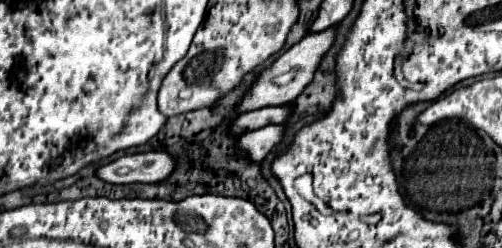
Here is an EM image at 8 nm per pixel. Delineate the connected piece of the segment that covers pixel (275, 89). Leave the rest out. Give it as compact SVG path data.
M332 25L332 27L328 27L320 33L308 33L300 43L296 43L294 47L284 51L272 67L268 67L266 71L262 71L258 75L258 79L254 81L252 89L246 93L246 97L242 99L242 105L238 105L238 109L242 109L242 113L244 113L244 111L260 109L260 107L266 107L266 105L282 105L282 103L296 101L296 97L314 79L314 73L318 71L320 61L324 59L324 55L328 53L328 49L336 41L336 33L338 33L338 25Z

